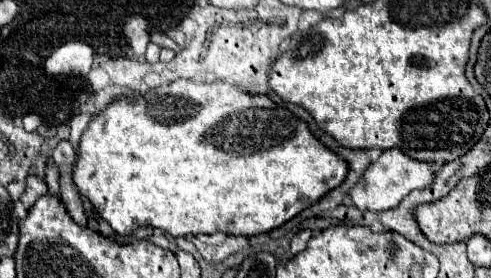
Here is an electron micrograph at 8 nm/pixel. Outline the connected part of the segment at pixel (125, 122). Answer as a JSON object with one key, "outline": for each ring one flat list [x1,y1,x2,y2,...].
{"outline":[[176,79,168,85,160,85,136,99,124,97,114,103,110,103,102,113,98,113,88,129,84,131,80,139,78,159,74,167,74,183,80,189,84,197,92,201,96,211,108,221,108,225,120,233,130,235,136,227,156,227,166,231,172,237,186,237,186,235,200,235,200,233,216,233,224,231,228,235,258,235,268,233,280,225,284,225,288,219,292,219,296,213,304,211,306,207,312,207,320,197,324,197,328,191,336,189,348,175,348,163,332,153,308,127,306,121,292,115,288,109,276,105,268,95,254,95,242,89,240,85,232,85,226,81,214,81,214,83,196,83,190,79]]}

